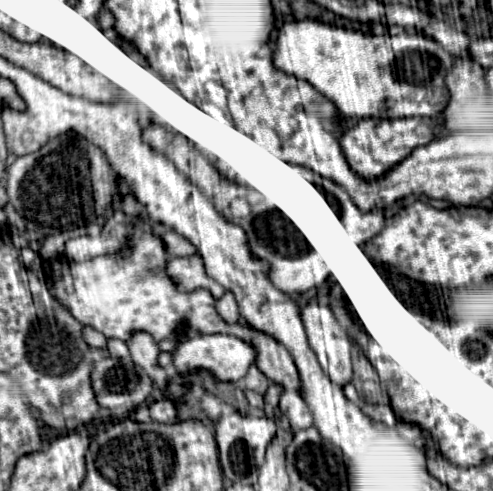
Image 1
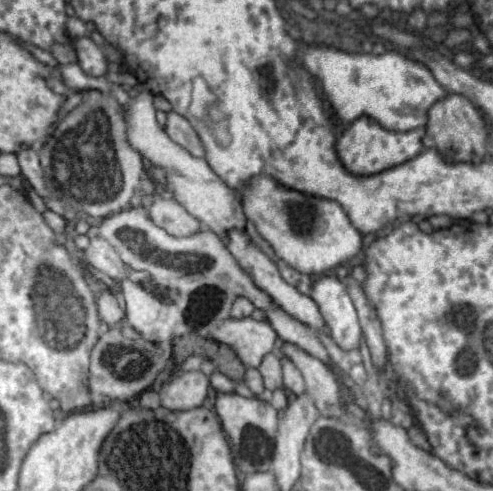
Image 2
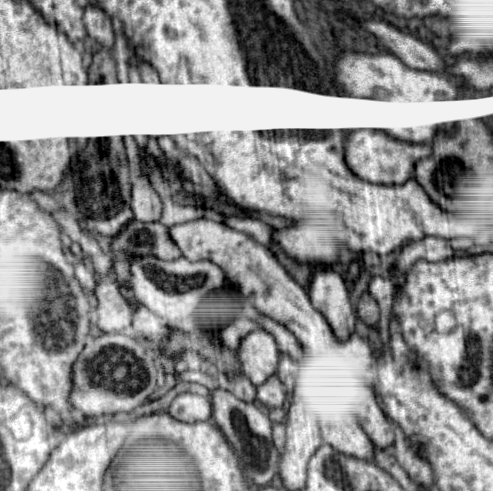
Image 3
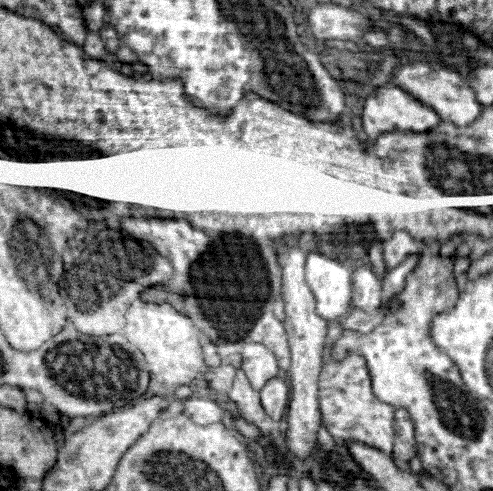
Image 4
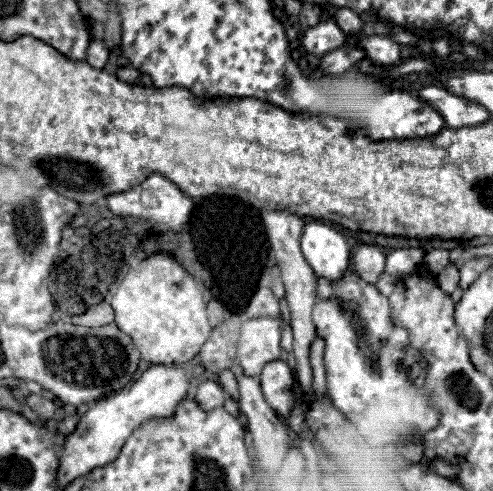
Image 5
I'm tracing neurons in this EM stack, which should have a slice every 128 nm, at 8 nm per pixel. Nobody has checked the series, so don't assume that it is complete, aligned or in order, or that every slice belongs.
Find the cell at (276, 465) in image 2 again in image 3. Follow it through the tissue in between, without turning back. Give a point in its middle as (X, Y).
(304, 438)

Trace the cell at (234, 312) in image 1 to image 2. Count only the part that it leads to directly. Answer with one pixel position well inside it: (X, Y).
(242, 309)

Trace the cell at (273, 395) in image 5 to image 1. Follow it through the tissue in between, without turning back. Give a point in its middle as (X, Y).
(256, 380)

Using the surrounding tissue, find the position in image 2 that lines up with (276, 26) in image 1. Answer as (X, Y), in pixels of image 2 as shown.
(274, 29)

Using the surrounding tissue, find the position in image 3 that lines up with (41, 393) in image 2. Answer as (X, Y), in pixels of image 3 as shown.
(42, 411)

